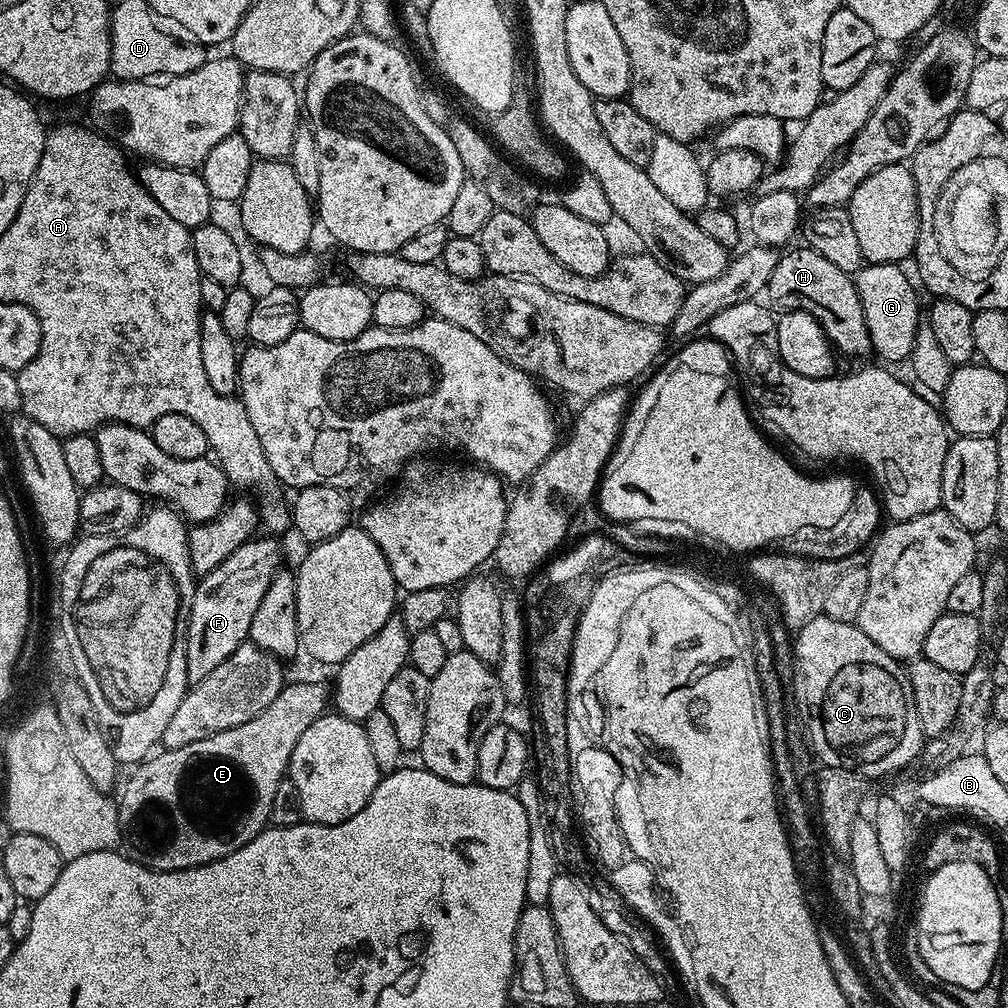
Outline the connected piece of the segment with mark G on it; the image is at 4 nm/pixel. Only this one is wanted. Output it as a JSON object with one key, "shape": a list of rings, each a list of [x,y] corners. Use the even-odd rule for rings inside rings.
{"shape":[[[897,264],[865,265],[856,274],[856,288],[866,314],[873,351],[890,362],[909,359],[920,325],[919,295],[908,283],[902,268]]]}

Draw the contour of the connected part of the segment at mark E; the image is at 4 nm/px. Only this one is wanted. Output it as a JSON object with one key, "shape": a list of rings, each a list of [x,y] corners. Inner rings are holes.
{"shape":[[[300,680],[297,684],[288,682],[285,683],[284,689],[278,694],[278,698],[274,698],[274,702],[270,702],[270,706],[266,706],[266,710],[254,714],[254,718],[250,718],[250,722],[242,722],[242,726],[222,730],[210,738],[202,738],[202,742],[190,742],[190,746],[178,746],[177,748],[157,751],[151,758],[143,761],[139,766],[133,767],[131,769],[132,777],[124,784],[124,793],[118,796],[120,838],[123,851],[131,860],[137,860],[142,866],[152,868],[156,872],[173,872],[174,870],[186,870],[187,868],[221,860],[226,858],[226,854],[246,846],[246,842],[250,842],[257,834],[269,827],[270,802],[274,802],[274,793],[278,791],[278,782],[282,782],[286,778],[288,763],[294,754],[294,746],[298,746],[298,738],[302,738],[302,734],[306,734],[306,729],[320,716],[325,715],[327,708],[324,707],[327,704],[329,707],[329,685],[327,688],[326,685],[319,684],[316,680]]]}

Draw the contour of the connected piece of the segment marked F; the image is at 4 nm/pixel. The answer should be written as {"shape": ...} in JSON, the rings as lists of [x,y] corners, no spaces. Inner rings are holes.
{"shape":[[[253,538],[247,540],[222,566],[199,577],[192,605],[188,607],[188,635],[186,637],[186,674],[189,685],[196,685],[206,678],[210,670],[222,666],[240,644],[248,640],[250,622],[254,622],[254,610],[262,603],[262,594],[270,586],[273,574],[281,567],[279,539]]]}

